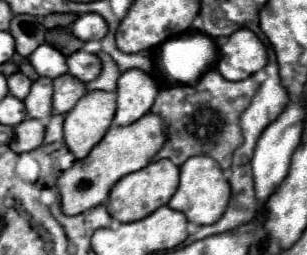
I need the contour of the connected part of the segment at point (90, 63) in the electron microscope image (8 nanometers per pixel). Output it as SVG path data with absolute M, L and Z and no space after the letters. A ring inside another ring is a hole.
M77 50L75 54L71 54L67 58L67 66L69 66L69 74L83 82L95 80L103 70L101 58L97 54L85 52L85 50Z

